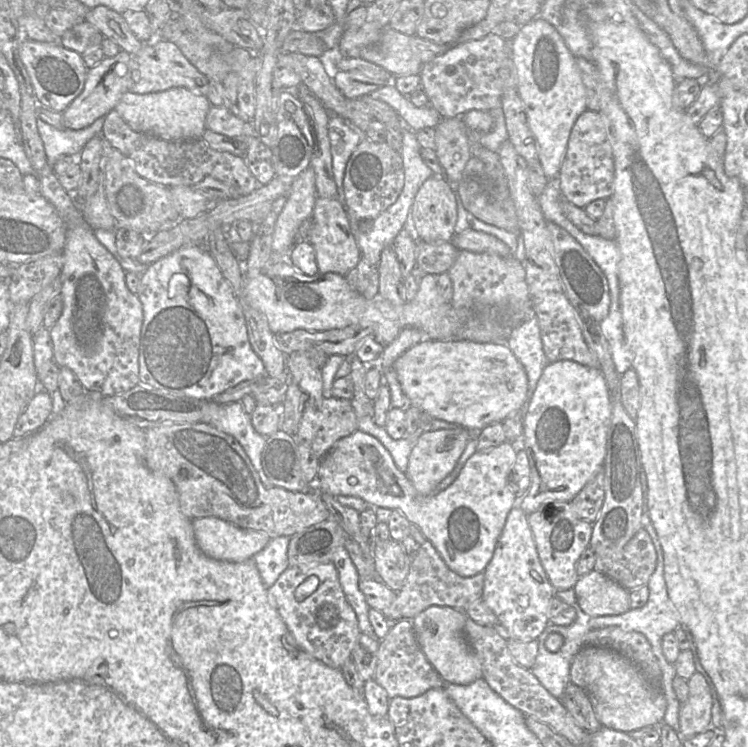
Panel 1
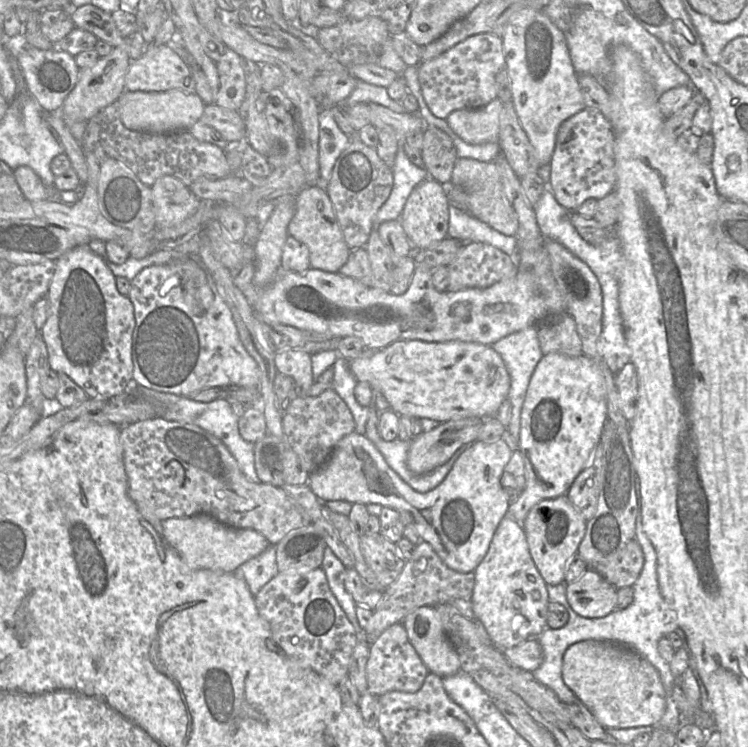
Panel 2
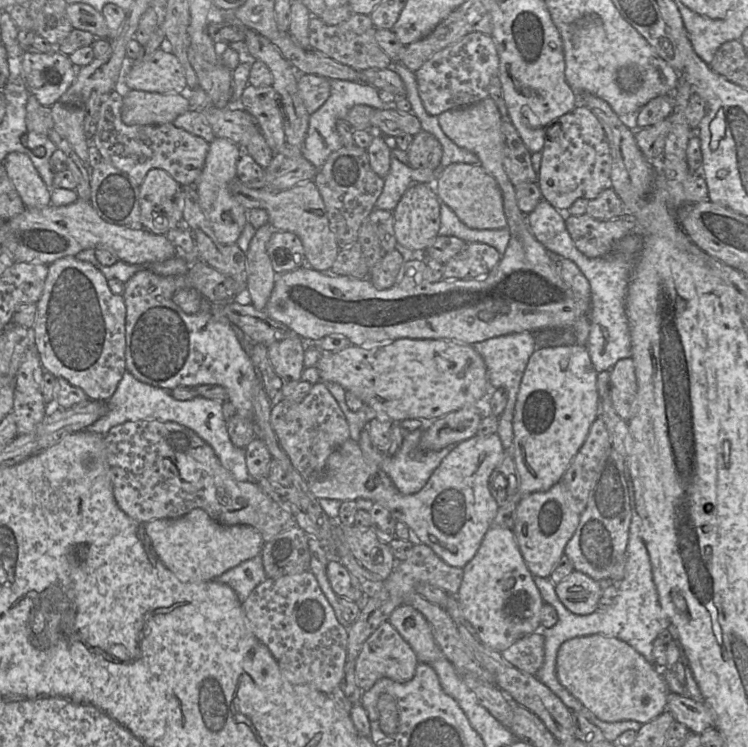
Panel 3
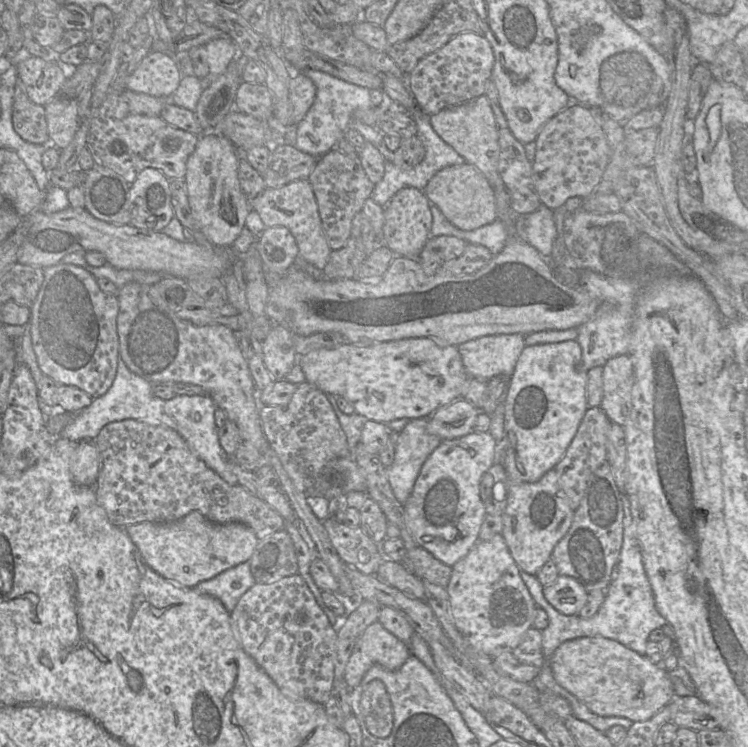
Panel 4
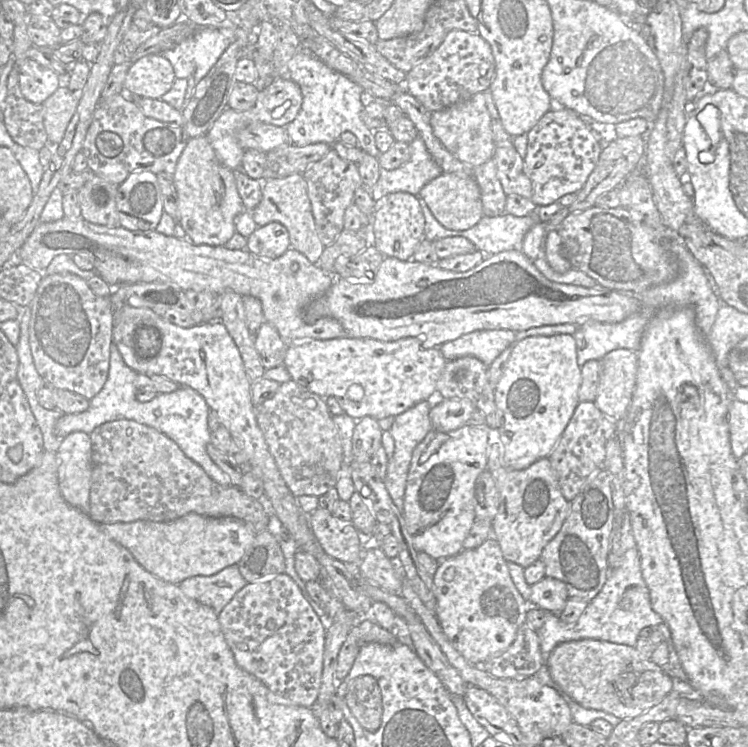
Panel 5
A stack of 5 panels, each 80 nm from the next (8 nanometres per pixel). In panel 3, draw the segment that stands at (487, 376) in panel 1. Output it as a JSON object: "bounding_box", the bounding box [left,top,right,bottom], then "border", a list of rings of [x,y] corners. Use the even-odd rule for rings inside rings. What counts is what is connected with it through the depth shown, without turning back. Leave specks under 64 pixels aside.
{"bounding_box":[315,339,493,422],"border":[[[398,339],[379,348],[362,348],[360,346],[350,346],[338,352],[322,351],[322,355],[315,365],[320,379],[324,383],[335,382],[340,384],[346,392],[351,392],[358,397],[365,405],[370,407],[378,418],[388,418],[392,422],[408,419],[431,420],[434,421],[451,412],[465,407],[475,407],[482,414],[490,414],[488,401],[493,391],[492,385],[488,381],[487,369],[483,358],[473,348],[471,344],[464,344],[451,340],[435,339]]]}

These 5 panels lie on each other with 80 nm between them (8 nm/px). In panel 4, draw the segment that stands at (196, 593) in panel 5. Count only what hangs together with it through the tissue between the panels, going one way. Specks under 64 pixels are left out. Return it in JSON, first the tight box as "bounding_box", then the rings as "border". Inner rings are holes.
{"bounding_box":[194,561,254,612],"border":[[[249,561],[231,567],[215,577],[198,583],[194,589],[219,599],[224,607],[231,612],[241,596],[254,584]]]}

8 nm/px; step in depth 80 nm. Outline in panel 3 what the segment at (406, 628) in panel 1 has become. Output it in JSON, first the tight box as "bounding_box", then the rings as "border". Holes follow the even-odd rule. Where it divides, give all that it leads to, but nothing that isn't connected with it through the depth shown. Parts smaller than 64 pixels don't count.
{"bounding_box":[355,621,418,691],"border":[[[386,621],[370,635],[361,648],[355,660],[355,683],[362,691],[367,691],[382,678],[406,682],[414,676],[418,663],[417,655],[410,645]]]}

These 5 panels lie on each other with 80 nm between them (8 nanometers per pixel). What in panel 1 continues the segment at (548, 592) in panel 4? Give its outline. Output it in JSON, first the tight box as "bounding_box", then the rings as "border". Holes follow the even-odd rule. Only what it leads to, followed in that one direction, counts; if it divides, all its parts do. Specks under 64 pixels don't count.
{"bounding_box":[573,571,630,616],"border":[[[599,571],[579,577],[573,590],[580,608],[589,616],[614,616],[630,610],[629,590]]]}

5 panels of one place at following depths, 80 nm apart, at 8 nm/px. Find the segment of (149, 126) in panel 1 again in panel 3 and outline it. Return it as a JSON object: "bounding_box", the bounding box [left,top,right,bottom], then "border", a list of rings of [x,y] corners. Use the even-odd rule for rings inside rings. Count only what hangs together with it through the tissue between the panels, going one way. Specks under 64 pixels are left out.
{"bounding_box":[121,90,192,125],"border":[[[124,90],[121,119],[124,124],[160,125],[172,123],[181,114],[192,111],[183,93],[151,93]]]}

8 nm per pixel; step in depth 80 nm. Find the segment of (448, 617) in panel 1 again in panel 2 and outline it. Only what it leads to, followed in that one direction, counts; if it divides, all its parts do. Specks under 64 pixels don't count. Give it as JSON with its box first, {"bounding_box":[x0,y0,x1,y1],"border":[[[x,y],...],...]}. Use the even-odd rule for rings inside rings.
{"bounding_box":[402,607,460,678],"border":[[[436,607],[417,608],[402,620],[402,624],[429,672],[443,678],[460,671],[459,656],[444,631]]]}

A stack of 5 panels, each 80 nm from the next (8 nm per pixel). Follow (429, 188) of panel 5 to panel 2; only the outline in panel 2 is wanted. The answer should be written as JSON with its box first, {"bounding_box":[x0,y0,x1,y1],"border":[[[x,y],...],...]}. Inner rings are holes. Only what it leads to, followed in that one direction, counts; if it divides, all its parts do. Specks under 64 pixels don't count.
{"bounding_box":[451,158,518,236],"border":[[[471,158],[457,159],[451,184],[467,194],[466,212],[506,236],[515,236],[518,221],[504,193],[497,167],[493,161],[480,162]]]}

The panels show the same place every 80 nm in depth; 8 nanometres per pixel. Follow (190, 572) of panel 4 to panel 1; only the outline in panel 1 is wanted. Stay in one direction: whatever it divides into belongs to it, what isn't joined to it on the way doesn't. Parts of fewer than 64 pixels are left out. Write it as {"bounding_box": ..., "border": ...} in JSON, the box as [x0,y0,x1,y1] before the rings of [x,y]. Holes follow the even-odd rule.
{"bounding_box":[191,517,270,563],"border":[[[218,517],[191,520],[198,548],[216,561],[238,563],[252,559],[270,540],[263,531],[244,529]]]}

